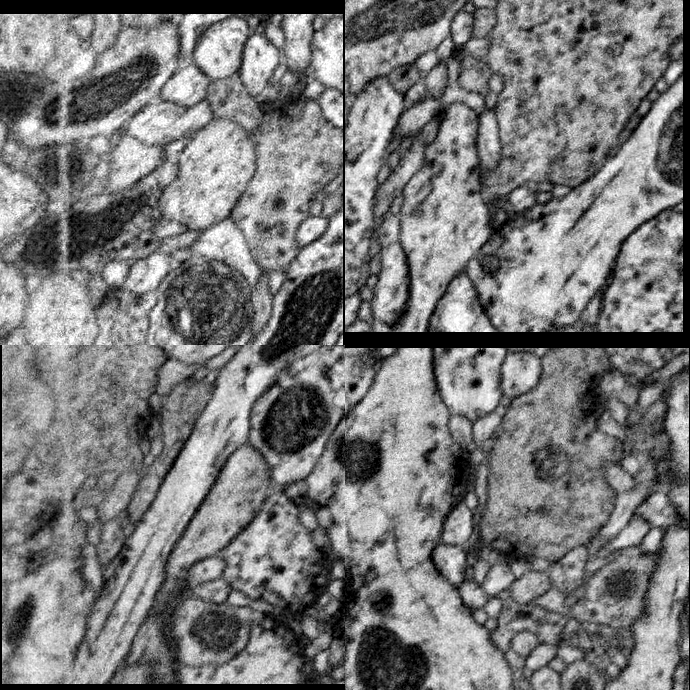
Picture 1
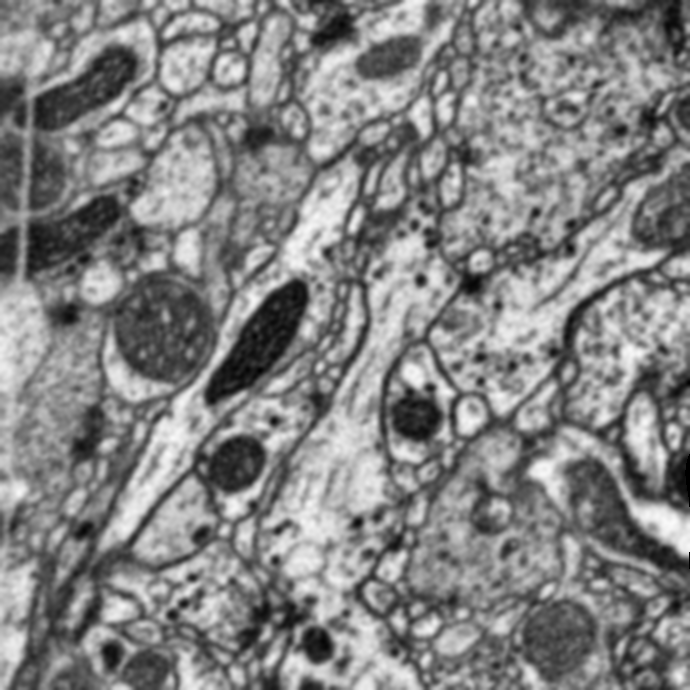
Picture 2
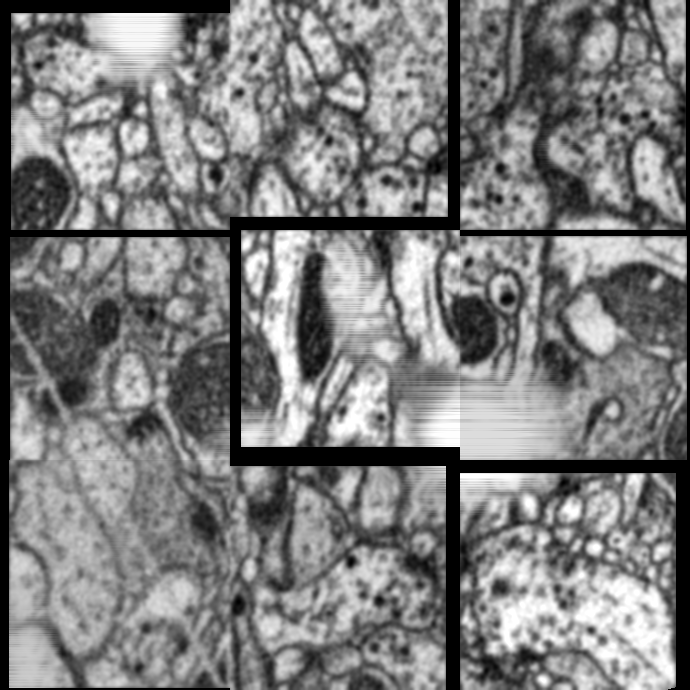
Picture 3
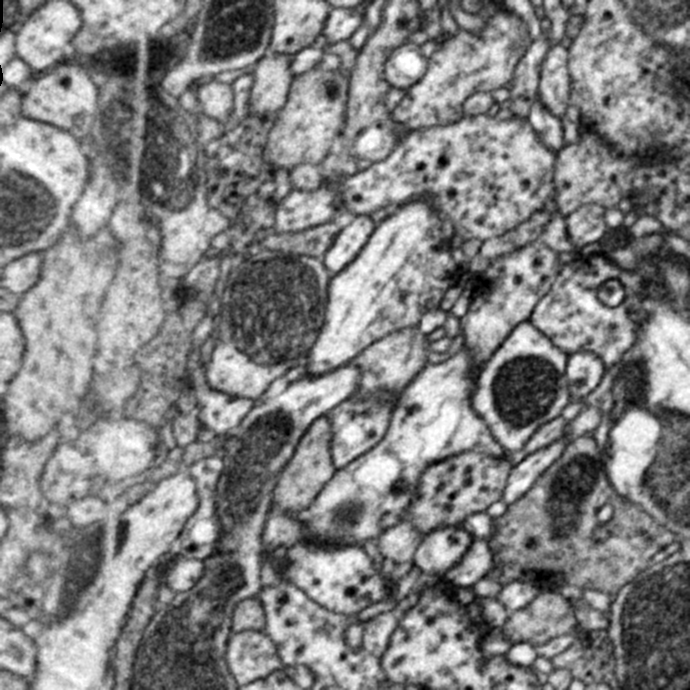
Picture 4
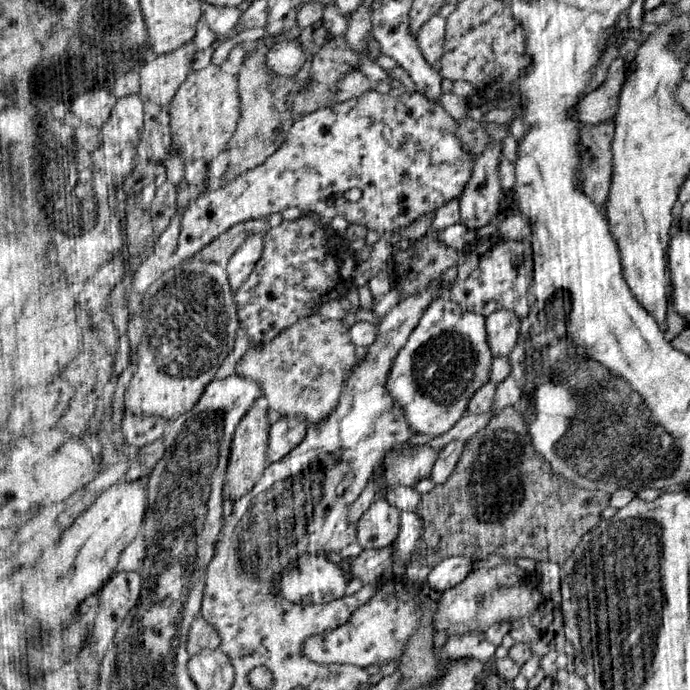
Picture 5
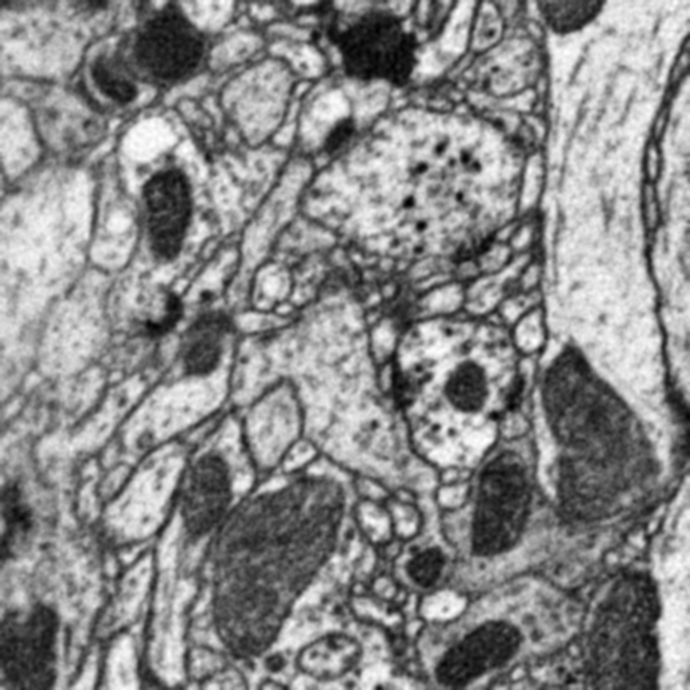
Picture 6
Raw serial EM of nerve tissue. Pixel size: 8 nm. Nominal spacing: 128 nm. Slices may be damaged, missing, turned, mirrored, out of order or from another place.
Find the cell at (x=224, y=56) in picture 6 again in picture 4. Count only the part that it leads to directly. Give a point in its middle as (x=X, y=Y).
(x=276, y=81)

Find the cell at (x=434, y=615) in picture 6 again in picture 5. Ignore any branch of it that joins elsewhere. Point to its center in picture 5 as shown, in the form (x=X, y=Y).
(x=455, y=571)

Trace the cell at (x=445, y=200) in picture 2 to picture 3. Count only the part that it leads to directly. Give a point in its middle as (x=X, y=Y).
(x=350, y=91)

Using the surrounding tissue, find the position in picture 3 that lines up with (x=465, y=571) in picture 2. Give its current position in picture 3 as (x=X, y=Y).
(x=590, y=434)

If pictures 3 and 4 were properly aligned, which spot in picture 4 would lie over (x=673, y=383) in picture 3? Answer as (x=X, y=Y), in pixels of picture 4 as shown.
(x=668, y=546)

